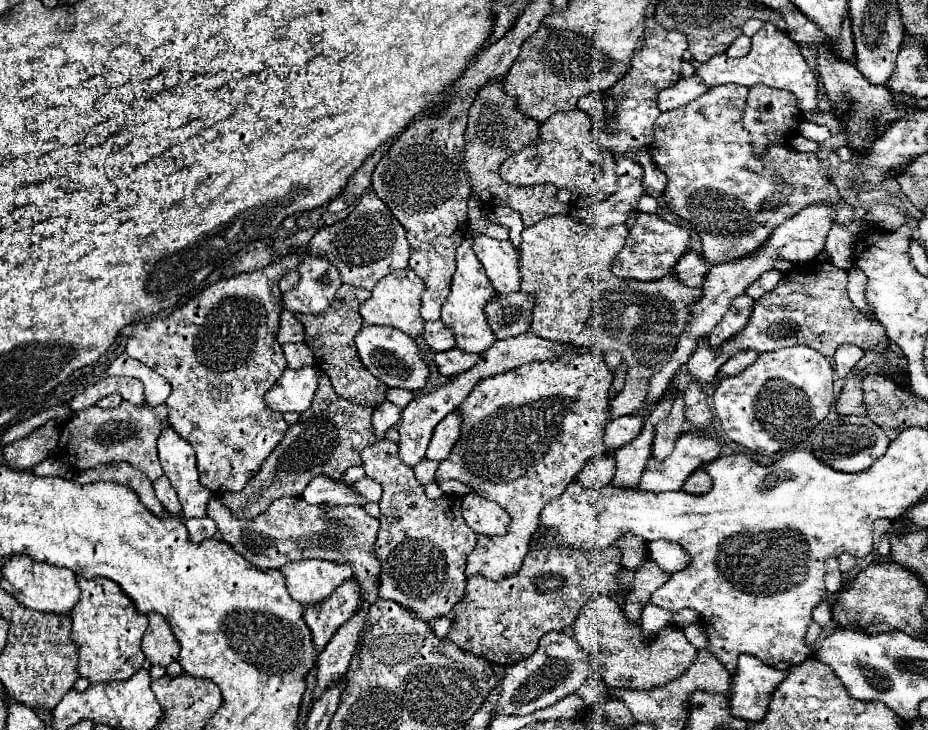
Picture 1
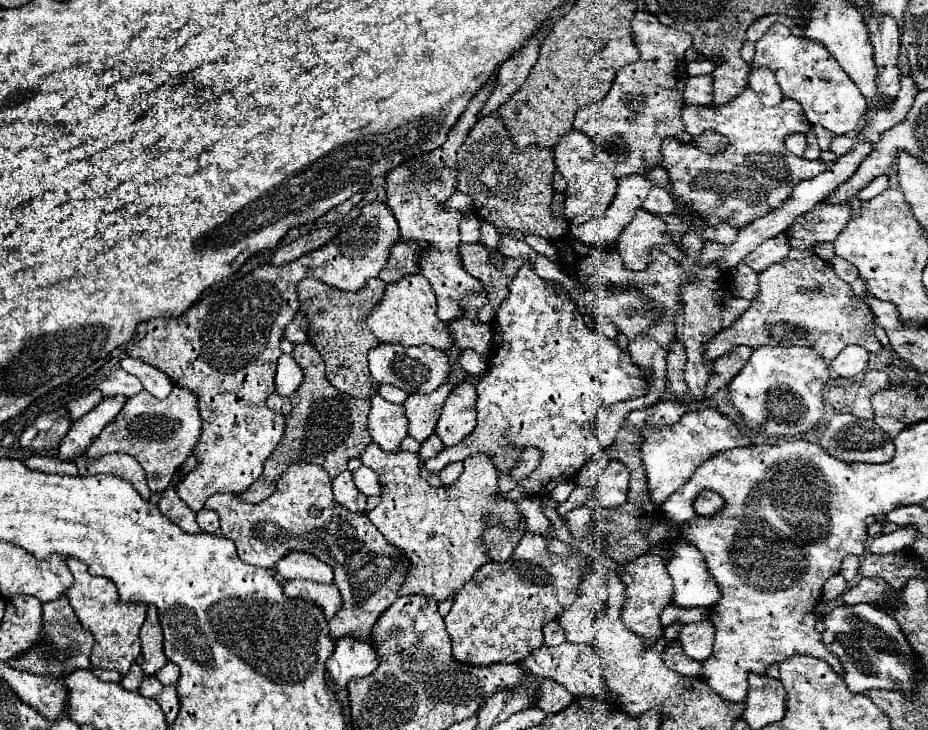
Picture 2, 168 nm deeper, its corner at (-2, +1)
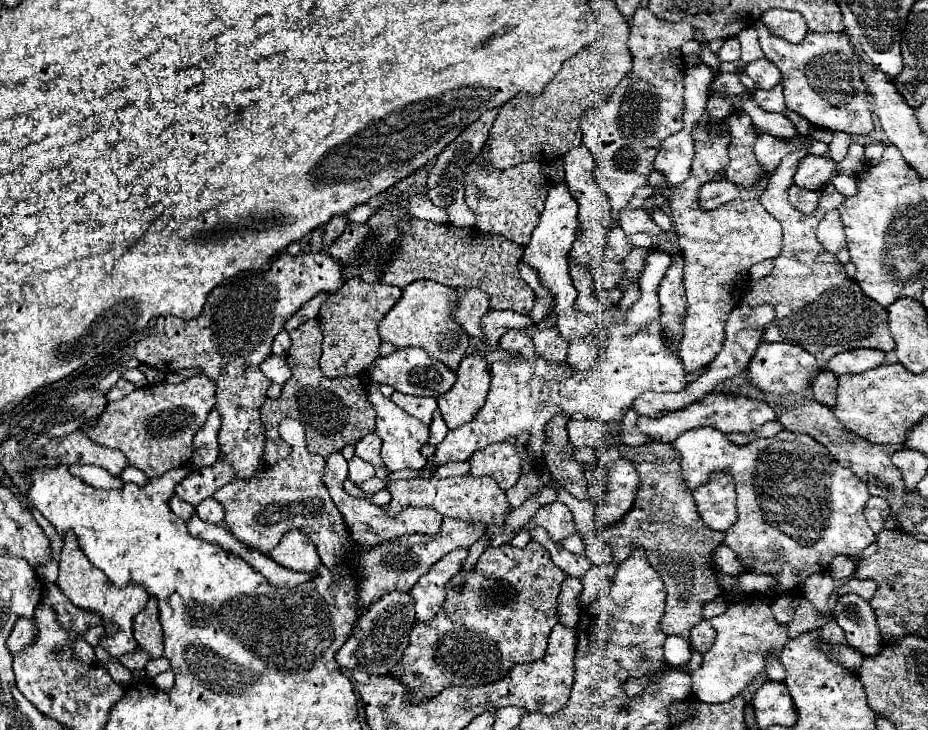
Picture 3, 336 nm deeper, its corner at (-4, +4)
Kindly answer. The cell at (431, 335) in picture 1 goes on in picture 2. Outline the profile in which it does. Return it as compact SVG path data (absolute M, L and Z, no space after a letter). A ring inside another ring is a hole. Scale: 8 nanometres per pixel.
M454 318L448 324L448 330L454 338L454 344L460 348L472 348L480 356L484 356L492 348L492 324L470 322L466 318Z

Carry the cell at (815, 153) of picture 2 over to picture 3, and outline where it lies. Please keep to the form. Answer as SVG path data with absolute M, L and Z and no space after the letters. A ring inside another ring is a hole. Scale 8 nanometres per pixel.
M760 133L756 137L756 143L754 143L754 153L756 153L756 159L758 159L760 167L768 175L772 175L776 171L776 167L780 165L780 159L796 150L800 145L798 138L793 138L789 142L783 142L778 141L776 137L772 137L768 133Z

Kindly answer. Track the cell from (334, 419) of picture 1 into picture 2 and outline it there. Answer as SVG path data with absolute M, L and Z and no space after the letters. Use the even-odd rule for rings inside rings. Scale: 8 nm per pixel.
M310 342L296 344L294 348L294 360L302 366L304 370L304 382L302 386L290 396L292 400L292 414L286 416L286 432L282 442L276 446L276 450L270 454L270 458L264 464L264 472L260 478L238 498L250 504L258 504L264 498L268 498L274 488L278 486L278 480L282 472L294 462L308 462L308 464L318 464L322 466L330 478L336 478L346 470L346 464L350 458L358 458L366 446L372 442L366 420L370 412L370 400L358 400L344 396L340 390L336 390L324 374L324 360L316 352L316 348Z

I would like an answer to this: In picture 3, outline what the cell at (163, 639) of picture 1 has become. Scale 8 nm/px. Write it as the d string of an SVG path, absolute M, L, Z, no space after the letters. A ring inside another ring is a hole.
M150 595L146 607L132 619L132 631L138 645L152 657L162 657L162 625L158 621L158 601Z

